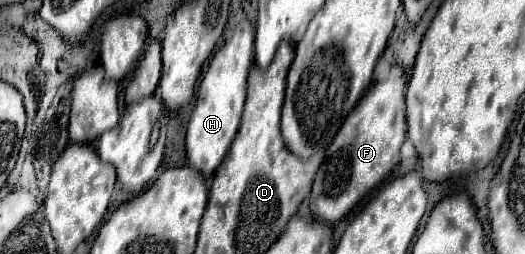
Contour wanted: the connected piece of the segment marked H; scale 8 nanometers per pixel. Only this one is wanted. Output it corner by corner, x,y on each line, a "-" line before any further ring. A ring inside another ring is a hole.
244,21
234,29
234,35
210,61
208,71
200,81
196,107
188,123
188,133
186,133
188,165
200,171
204,177
214,175
226,151
230,149
232,139
238,133
240,117
246,101
246,79
252,65
254,65
254,27
250,25
250,21

